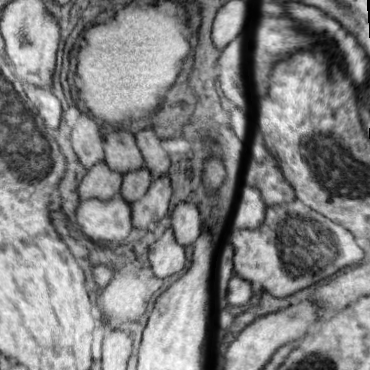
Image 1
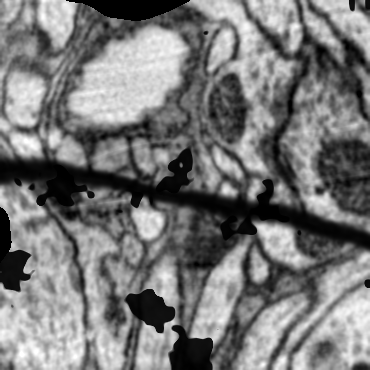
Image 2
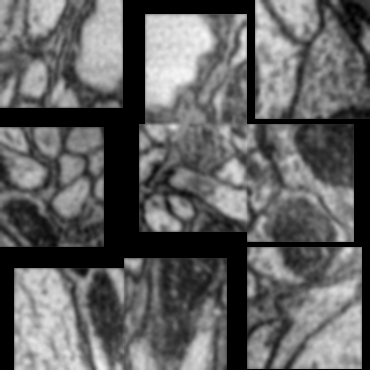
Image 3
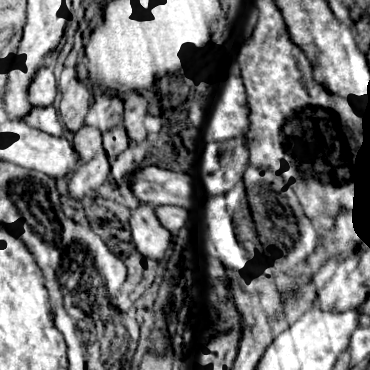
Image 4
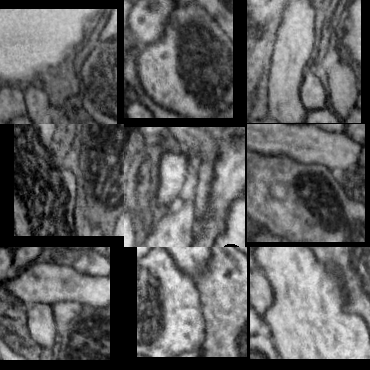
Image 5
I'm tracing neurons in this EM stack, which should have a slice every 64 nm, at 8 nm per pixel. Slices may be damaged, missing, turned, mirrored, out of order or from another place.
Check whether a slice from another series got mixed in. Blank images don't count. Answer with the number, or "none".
none

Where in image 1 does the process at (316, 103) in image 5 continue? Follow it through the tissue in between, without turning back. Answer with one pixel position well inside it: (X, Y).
(31, 33)

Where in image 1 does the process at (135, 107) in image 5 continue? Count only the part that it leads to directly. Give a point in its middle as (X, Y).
(239, 290)

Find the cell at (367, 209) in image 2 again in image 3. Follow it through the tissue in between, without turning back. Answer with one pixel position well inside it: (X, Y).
(326, 142)

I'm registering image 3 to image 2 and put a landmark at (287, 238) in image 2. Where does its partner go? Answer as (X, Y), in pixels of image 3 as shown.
(278, 264)

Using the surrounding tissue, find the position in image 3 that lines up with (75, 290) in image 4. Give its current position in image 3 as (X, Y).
(102, 322)

